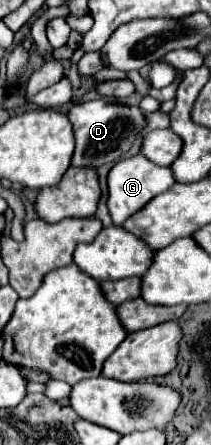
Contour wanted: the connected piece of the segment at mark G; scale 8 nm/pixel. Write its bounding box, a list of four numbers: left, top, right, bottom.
[108,154,176,226]

